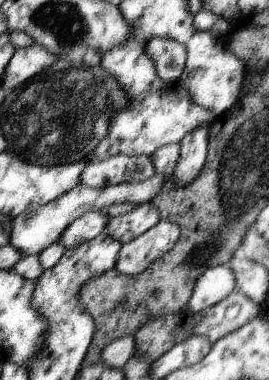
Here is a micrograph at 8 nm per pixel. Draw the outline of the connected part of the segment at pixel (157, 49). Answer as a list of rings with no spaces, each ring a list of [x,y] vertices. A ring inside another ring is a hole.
[[[152,38],[145,42],[145,52],[150,56],[159,76],[166,81],[179,81],[187,62],[187,51],[179,41]]]

